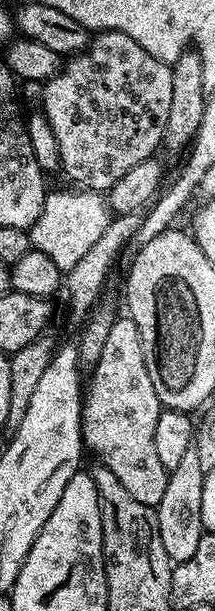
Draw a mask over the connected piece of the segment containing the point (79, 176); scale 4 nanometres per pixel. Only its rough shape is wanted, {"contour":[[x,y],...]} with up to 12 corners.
{"contour":[[99,32],[42,85],[62,175],[106,194],[163,142],[172,65]]}

